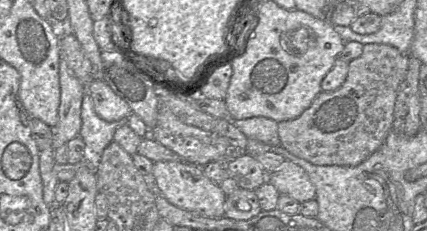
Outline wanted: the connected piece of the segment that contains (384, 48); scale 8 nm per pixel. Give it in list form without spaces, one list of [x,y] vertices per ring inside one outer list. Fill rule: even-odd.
[[[364,44],[362,54],[350,61],[344,83],[334,91],[321,91],[297,118],[278,122],[281,146],[314,165],[357,166],[377,151],[393,127],[397,91],[404,80],[409,56],[387,44]]]

